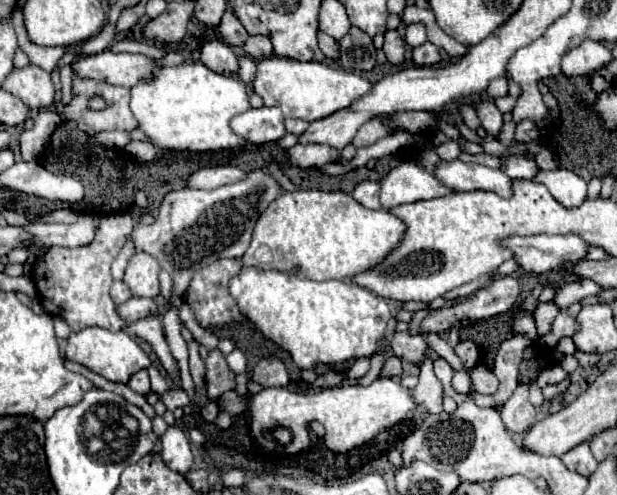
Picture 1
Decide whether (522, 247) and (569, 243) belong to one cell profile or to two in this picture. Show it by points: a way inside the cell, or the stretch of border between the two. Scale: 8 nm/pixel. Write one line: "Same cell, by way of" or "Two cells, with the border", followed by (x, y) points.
Same cell, by way of (551, 243)

